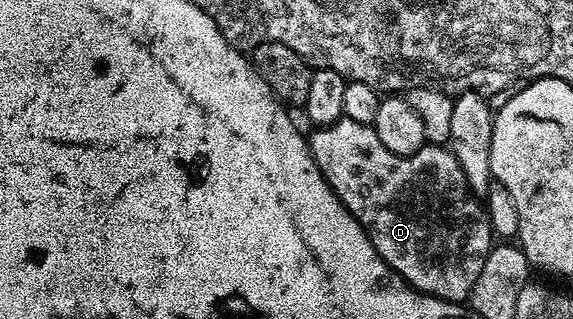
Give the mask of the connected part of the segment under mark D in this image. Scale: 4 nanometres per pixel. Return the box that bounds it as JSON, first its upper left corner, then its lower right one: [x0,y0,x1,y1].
[309,117,493,303]

